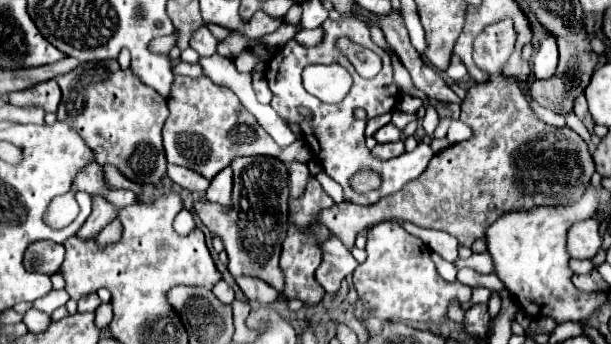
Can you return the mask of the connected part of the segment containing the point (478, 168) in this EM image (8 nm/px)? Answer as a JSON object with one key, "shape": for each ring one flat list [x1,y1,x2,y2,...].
{"shape":[[510,20,496,22,488,26,476,40,474,40,474,62,478,68,486,70,490,74,490,82,476,84,468,90,464,102,462,102,462,116,460,120,472,128,472,138,464,140,460,144,448,146,446,150,438,152,430,166,426,168,426,174,422,178,416,178,414,182,408,182,398,194,382,198,382,202,374,206,358,206,352,202,334,204,330,210,322,210,318,220,336,234,346,248,354,246,354,240,358,232,382,222,382,220,408,220,422,228,438,228,442,232,452,234,460,246,472,246,474,240,484,238,488,226,492,226,502,214,512,210,528,210,532,206,542,204,564,204,564,202,576,202,588,188,590,178,594,174,594,160,586,146,586,142,570,128,556,128,550,126,534,116,534,112,528,108,528,100,516,80,504,78,500,74,504,62,510,58,514,50,516,32,512,28]]}

